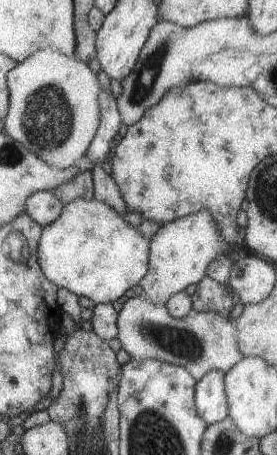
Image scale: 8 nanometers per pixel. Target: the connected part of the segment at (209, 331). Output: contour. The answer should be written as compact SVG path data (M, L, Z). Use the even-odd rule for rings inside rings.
M130 294L122 302L122 309L117 313L117 338L121 344L121 349L126 351L130 358L156 359L174 366L184 367L188 374L198 383L198 379L204 373L212 370L225 373L232 365L235 365L244 357L238 353L234 320L228 317L222 317L218 313L196 313L196 311L191 310L185 317L172 319L164 305L154 305L143 295L133 296Z

